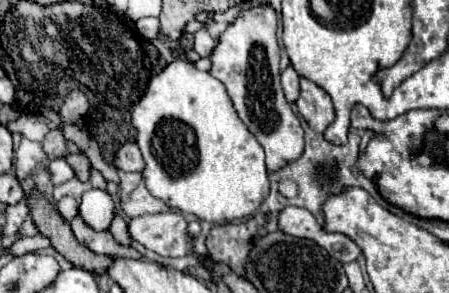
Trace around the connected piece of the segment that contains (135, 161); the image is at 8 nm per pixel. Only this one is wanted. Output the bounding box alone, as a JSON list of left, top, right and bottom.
[115,144,145,172]

